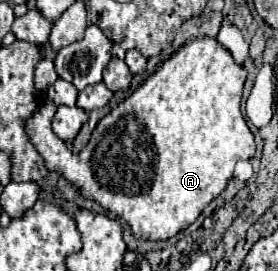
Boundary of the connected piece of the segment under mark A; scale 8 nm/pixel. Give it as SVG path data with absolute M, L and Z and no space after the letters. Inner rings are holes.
M202 37L184 45L178 55L172 55L162 63L160 71L148 77L128 99L104 115L80 153L70 157L64 141L52 133L50 121L56 113L56 105L48 99L44 99L38 111L28 119L28 135L38 153L46 159L50 171L62 173L82 197L96 201L106 211L126 221L136 239L166 241L192 225L202 209L224 191L234 175L238 159L254 157L254 135L240 111L244 81L246 71L242 65L234 63L230 51L226 51L216 39Z

